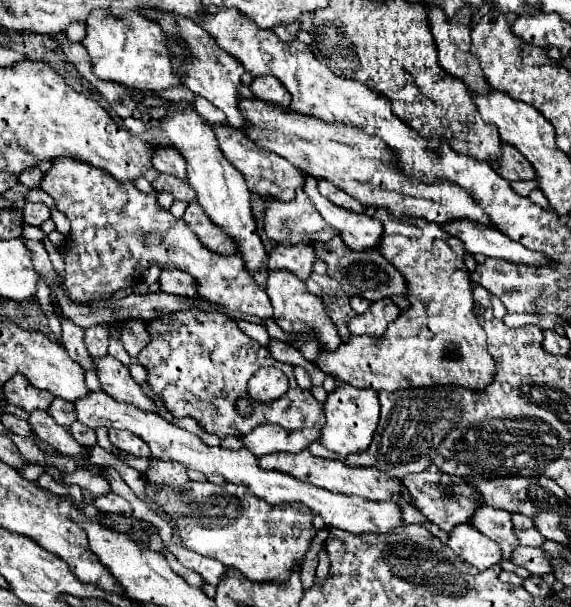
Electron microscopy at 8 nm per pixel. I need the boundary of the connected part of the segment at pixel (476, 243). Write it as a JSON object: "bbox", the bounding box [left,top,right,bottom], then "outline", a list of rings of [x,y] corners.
{"bbox":[444,220,550,266],"outline":[[[456,220],[456,224],[444,224],[444,230],[464,242],[464,248],[470,254],[484,254],[492,258],[502,258],[514,264],[528,266],[546,266],[550,264],[548,256],[524,248],[520,242],[514,242],[496,228],[484,228],[482,224],[470,224],[470,220]]]}

